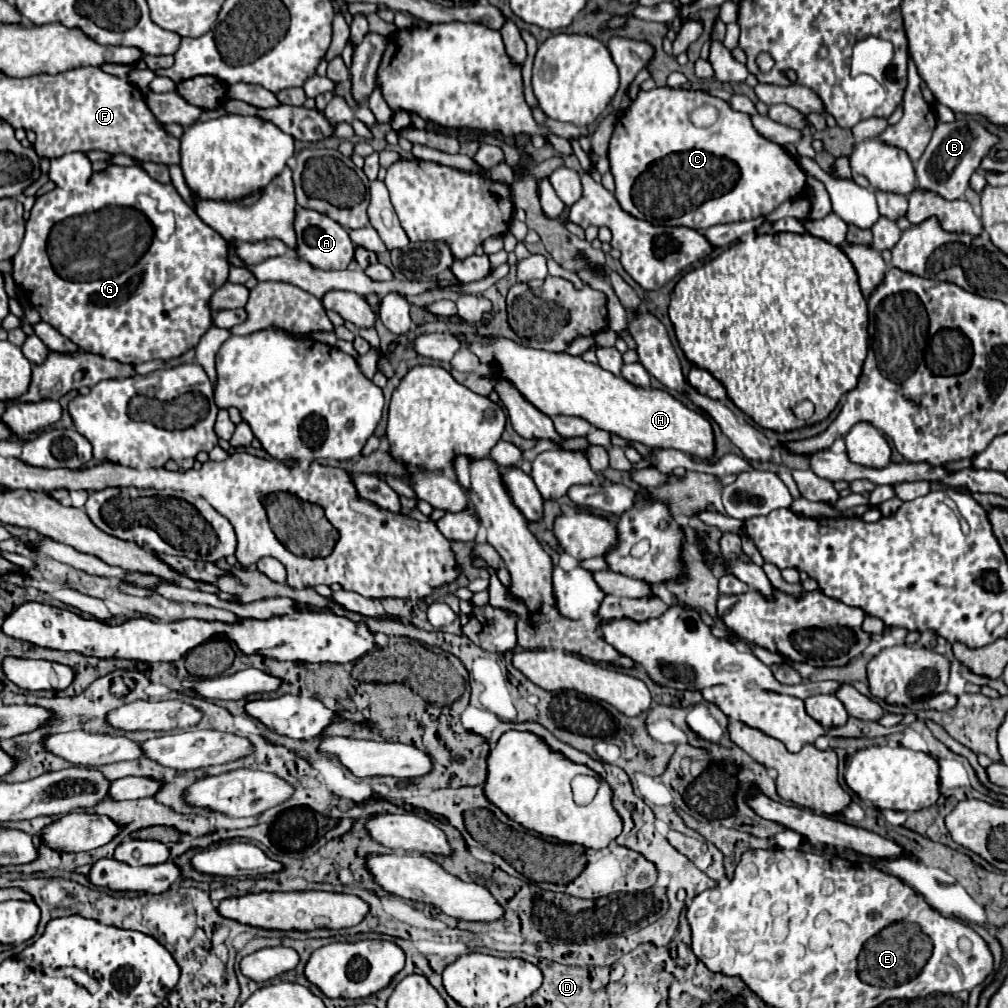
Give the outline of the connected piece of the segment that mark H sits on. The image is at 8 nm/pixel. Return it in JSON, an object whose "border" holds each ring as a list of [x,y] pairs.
{"border":[[[458,335],[482,363],[490,365],[498,361],[502,377],[510,379],[516,389],[538,407],[544,415],[576,415],[590,421],[594,427],[614,433],[626,441],[644,443],[650,449],[678,449],[686,455],[710,461],[716,451],[714,431],[710,419],[698,409],[686,407],[664,389],[644,389],[632,385],[624,377],[618,377],[598,363],[586,363],[582,357],[568,353],[552,353],[518,345],[508,339],[482,339],[482,343],[470,341]]]}

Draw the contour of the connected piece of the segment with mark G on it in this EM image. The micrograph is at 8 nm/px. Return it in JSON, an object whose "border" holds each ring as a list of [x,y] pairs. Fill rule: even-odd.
{"border":[[[108,165],[104,171],[94,173],[80,189],[56,187],[36,199],[26,221],[24,241],[12,265],[16,285],[40,313],[42,321],[58,329],[86,353],[140,365],[152,359],[184,355],[214,325],[210,297],[228,281],[228,243],[194,213],[172,183],[158,183],[142,167]],[[142,193],[158,201],[158,211],[172,211],[176,217],[176,231],[166,243],[148,237],[148,229],[142,231],[138,227],[138,217],[130,221],[124,215],[126,209],[138,207],[136,197]]]}

